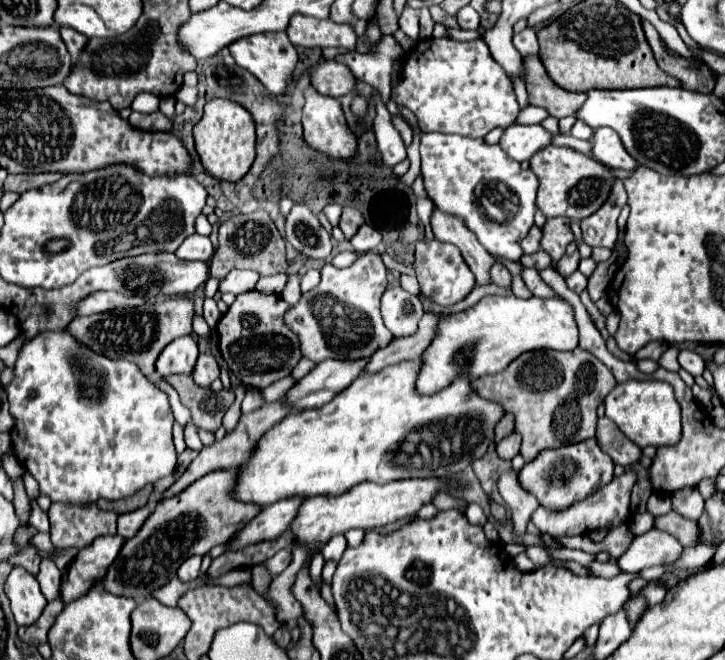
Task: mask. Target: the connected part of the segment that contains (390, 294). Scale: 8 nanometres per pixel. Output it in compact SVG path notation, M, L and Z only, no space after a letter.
M401 286L389 288L383 294L381 316L383 316L385 326L391 330L395 338L413 336L413 332L417 332L417 326L423 314L425 310L423 310L421 300L409 294L407 290L403 290Z

